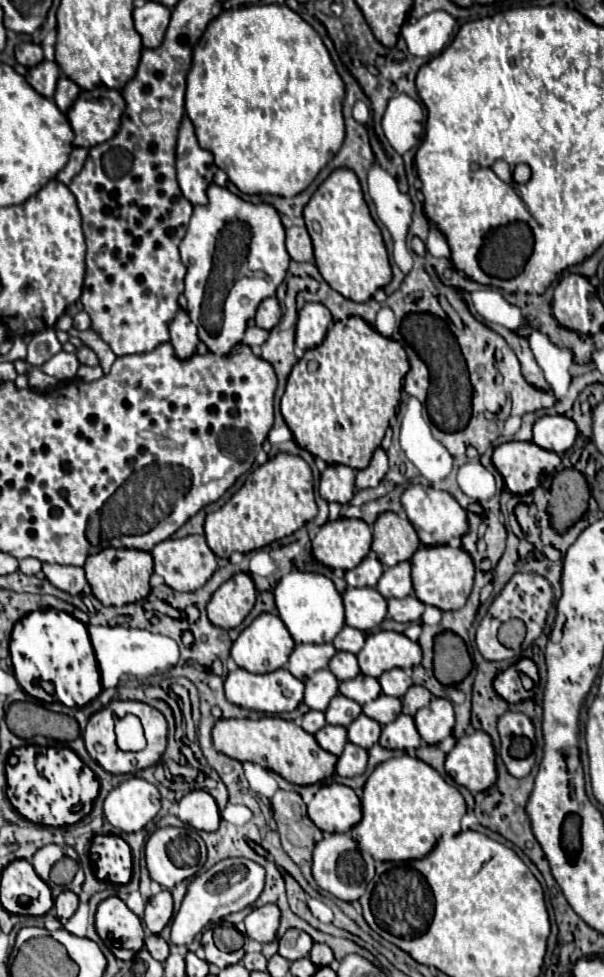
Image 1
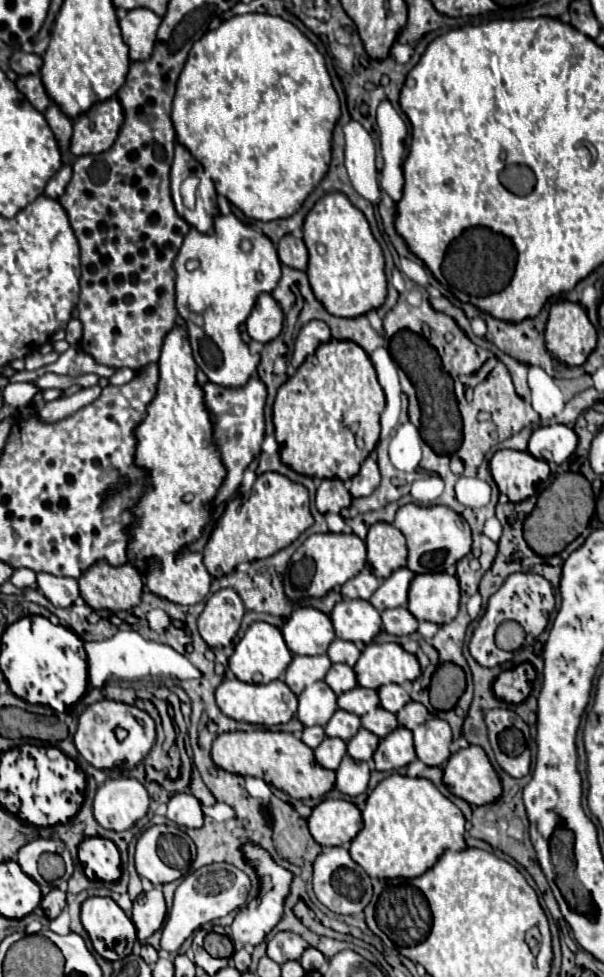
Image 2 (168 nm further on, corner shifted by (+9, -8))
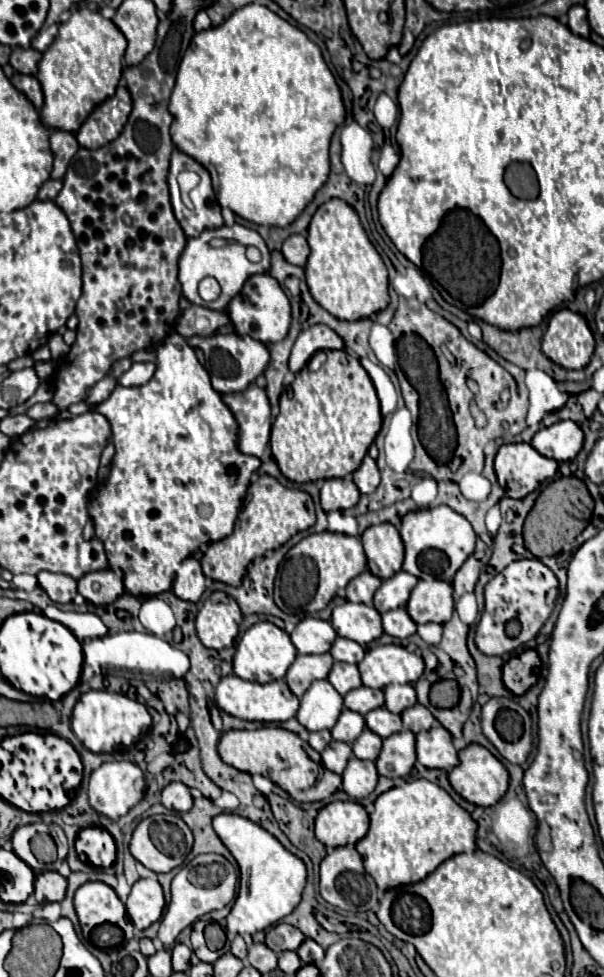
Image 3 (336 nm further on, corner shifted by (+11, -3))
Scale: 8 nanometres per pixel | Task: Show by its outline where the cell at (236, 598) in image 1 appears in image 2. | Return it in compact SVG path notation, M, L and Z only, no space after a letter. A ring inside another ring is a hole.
M233 588L215 592L199 616L199 634L211 648L229 646L245 614L243 600Z

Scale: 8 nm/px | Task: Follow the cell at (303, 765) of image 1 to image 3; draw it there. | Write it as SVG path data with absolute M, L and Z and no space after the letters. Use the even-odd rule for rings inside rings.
M263 727L257 731L227 731L219 739L219 755L231 767L245 773L259 773L287 791L297 803L313 803L329 799L339 787L341 777L331 773L323 763L321 755L303 741L297 733L281 727Z

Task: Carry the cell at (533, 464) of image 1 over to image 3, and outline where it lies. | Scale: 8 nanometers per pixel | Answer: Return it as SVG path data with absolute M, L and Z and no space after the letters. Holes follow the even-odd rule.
M531 443L501 445L495 457L499 485L513 499L523 499L547 479L553 479L559 463L537 453Z

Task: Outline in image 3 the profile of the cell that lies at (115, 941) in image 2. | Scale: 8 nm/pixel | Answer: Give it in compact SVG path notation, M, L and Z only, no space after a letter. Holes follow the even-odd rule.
M87 881L75 893L75 911L82 926L83 937L90 938L90 927L113 923L125 931L126 941L133 937L133 925L125 905L117 893L103 881ZM87 925L87 926L86 926Z

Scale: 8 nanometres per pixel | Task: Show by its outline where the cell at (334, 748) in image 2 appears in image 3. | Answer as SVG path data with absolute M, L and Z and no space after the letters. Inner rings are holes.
M331 741L331 745L327 745L327 749L321 753L321 759L329 771L341 775L351 755L353 755L351 745L347 745L343 741Z

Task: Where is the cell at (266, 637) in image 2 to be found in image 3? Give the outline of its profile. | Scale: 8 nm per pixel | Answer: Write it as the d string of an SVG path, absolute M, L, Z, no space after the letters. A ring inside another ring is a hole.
M269 621L255 623L251 629L247 629L237 643L237 651L233 657L233 673L245 681L255 681L255 683L271 683L277 679L283 679L287 669L297 657L297 649L291 643L289 635L279 629L277 625Z

